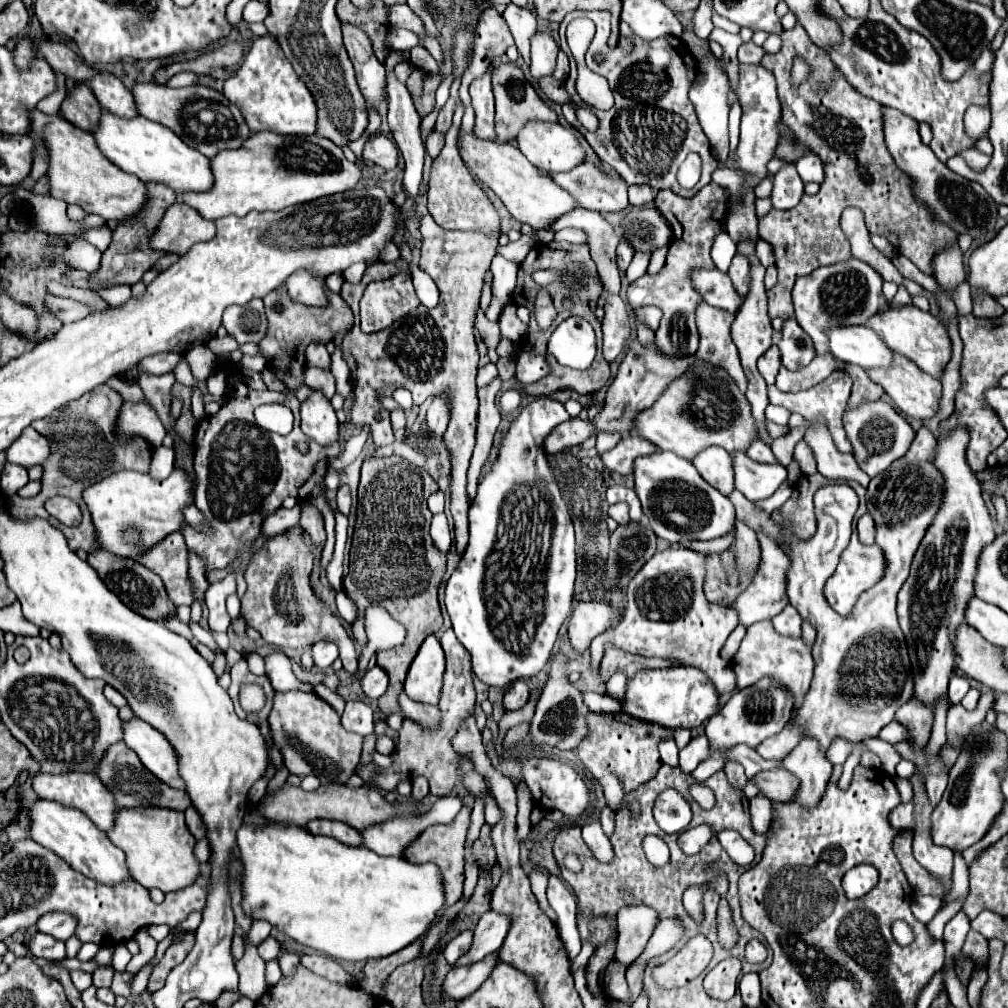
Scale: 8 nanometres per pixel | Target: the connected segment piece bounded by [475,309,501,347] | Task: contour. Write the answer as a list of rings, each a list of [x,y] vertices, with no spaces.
[[[483,309],[477,311],[477,317],[475,317],[475,329],[481,333],[481,339],[485,341],[487,347],[497,347],[499,343],[499,329],[495,323],[487,321],[487,317],[483,315]]]

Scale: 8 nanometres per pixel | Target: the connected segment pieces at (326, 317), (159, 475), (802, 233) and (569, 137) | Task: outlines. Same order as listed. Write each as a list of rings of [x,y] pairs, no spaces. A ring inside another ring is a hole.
[[[281,285],[275,291],[271,291],[269,295],[263,297],[265,301],[265,313],[269,319],[269,331],[267,337],[259,343],[263,357],[267,359],[267,363],[277,363],[277,367],[281,367],[281,371],[285,371],[285,379],[281,379],[289,389],[295,389],[301,385],[301,371],[305,367],[305,349],[311,341],[331,341],[333,335],[339,329],[349,331],[353,326],[353,313],[341,299],[340,294],[332,292],[325,287],[327,297],[331,299],[331,303],[327,307],[307,307],[303,303],[297,303],[289,297],[287,287]]]
[[[161,445],[161,447],[153,449],[149,475],[155,477],[155,479],[165,479],[169,473],[173,473],[173,463],[175,463],[175,451],[173,451],[173,447]]]
[[[797,23],[795,29],[791,31],[783,31],[781,33],[783,39],[783,47],[779,53],[775,55],[765,55],[765,59],[761,61],[761,65],[765,65],[769,71],[773,71],[775,79],[777,79],[777,93],[779,93],[779,101],[783,107],[783,127],[791,133],[791,137],[779,137],[779,145],[775,149],[775,159],[781,161],[797,161],[799,157],[805,155],[805,151],[813,151],[815,155],[821,157],[823,161],[823,169],[825,169],[825,179],[821,183],[821,189],[817,195],[803,195],[797,207],[789,209],[789,211],[779,211],[779,209],[771,209],[765,217],[759,217],[759,237],[763,241],[767,241],[773,247],[773,253],[777,257],[777,269],[779,269],[779,279],[775,283],[773,289],[767,291],[769,297],[769,317],[793,317],[793,303],[791,303],[791,289],[797,281],[797,277],[801,275],[809,275],[811,271],[815,271],[821,265],[831,265],[837,261],[845,261],[851,257],[849,251],[849,241],[843,235],[841,227],[839,227],[839,217],[841,211],[849,205],[859,207],[865,213],[865,223],[867,229],[871,233],[883,235],[887,237],[887,241],[891,241],[893,247],[897,247],[897,251],[905,257],[909,257],[915,267],[925,273],[931,275],[931,259],[933,255],[943,249],[947,243],[953,243],[957,239],[957,233],[953,229],[949,229],[943,221],[939,221],[935,217],[935,213],[919,203],[915,199],[913,193],[913,181],[907,173],[903,173],[897,163],[893,161],[887,145],[885,145],[885,135],[883,135],[883,105],[863,97],[861,93],[857,93],[837,71],[829,56],[825,51],[811,43],[809,35],[805,33],[805,29]],[[796,57],[802,57],[809,63],[811,74],[797,91],[791,89],[789,85],[789,71],[791,71],[791,63]],[[815,83],[835,83],[833,87],[829,87],[827,93],[819,93],[815,89]]]
[[[527,121],[515,145],[541,171],[569,171],[585,161],[585,151],[575,135],[559,123]]]

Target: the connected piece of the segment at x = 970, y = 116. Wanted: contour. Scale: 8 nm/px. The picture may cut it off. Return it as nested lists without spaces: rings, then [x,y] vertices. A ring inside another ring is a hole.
[[[971,105],[965,113],[965,133],[971,139],[981,139],[987,135],[989,127],[991,127],[991,107]]]

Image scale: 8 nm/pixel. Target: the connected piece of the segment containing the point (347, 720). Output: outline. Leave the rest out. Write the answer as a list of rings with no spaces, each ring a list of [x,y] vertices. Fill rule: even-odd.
[[[347,701],[345,713],[341,715],[341,725],[347,731],[367,737],[374,732],[374,711],[367,703]]]

